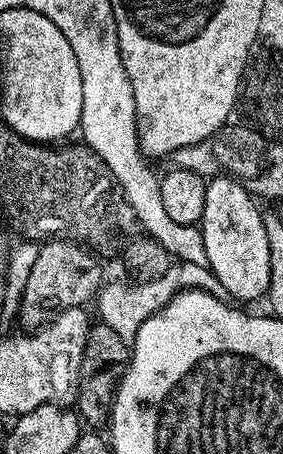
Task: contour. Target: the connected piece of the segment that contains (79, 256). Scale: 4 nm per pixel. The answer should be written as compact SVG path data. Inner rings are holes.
M47 242L40 247L37 262L33 262L19 306L18 323L35 324L42 312L58 314L69 308L83 308L90 300L92 303L96 299L104 283L103 272L93 257L71 244L51 243L55 242Z

